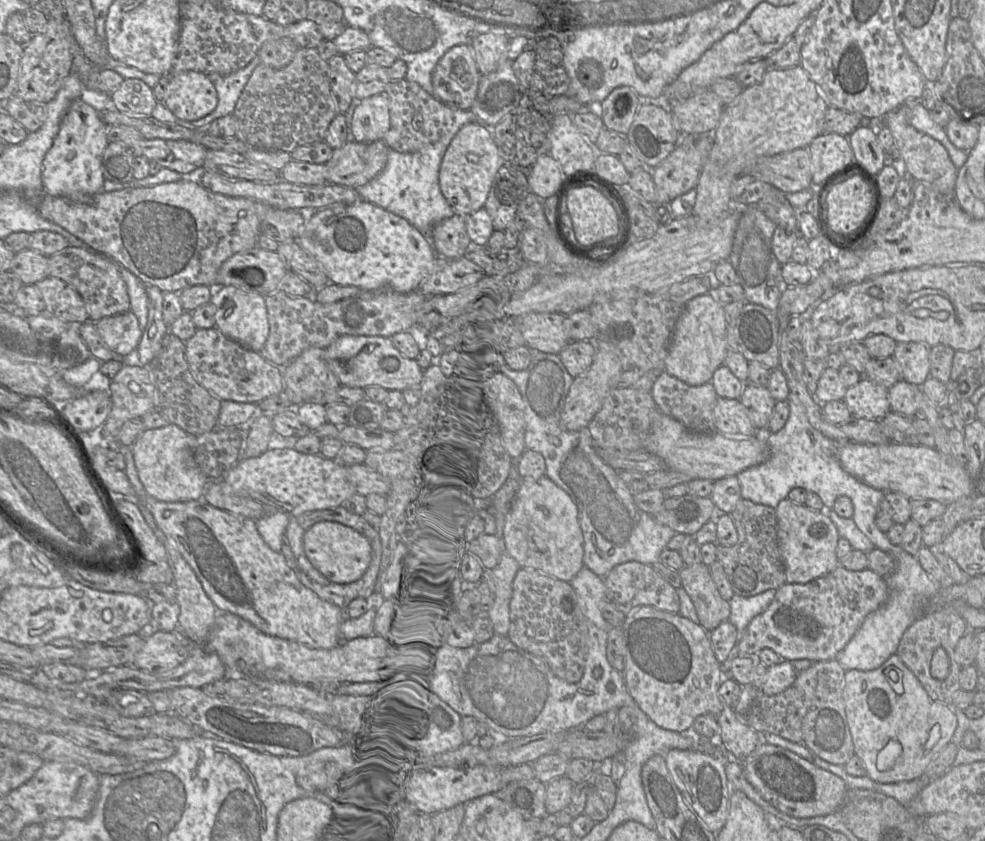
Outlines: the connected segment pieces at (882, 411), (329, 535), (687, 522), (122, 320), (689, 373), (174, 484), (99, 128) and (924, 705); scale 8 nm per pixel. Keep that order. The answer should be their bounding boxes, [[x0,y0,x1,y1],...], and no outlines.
[[843,377,891,421],[304,521,372,584],[654,494,715,537],[95,310,143,361],[665,292,728,386],[131,424,212,502],[42,98,109,198],[843,654,958,783]]

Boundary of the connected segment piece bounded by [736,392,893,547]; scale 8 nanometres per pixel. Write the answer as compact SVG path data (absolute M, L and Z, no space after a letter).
M790 392L787 401L790 414L786 424L781 430L764 436L769 448L768 458L736 475L741 487L741 498L775 509L781 500L788 497L791 489L801 487L807 492L816 493L827 508L833 509L836 498L844 495L849 497L853 504L854 512L851 518L873 545L893 545L886 533L880 531L875 523L885 492L874 489L848 474L838 459L839 444L812 427L806 410L795 393Z

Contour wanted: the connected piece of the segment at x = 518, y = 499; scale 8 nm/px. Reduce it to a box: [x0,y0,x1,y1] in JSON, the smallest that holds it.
[503,475,584,582]

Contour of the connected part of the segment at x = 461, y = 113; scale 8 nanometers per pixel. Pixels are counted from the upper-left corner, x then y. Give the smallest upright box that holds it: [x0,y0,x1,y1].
[356,108,482,246]

